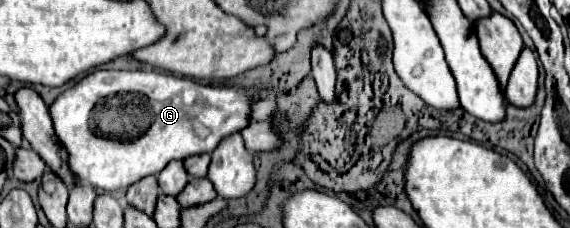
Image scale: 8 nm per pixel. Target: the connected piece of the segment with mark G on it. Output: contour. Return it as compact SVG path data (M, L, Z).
M95 70L77 86L65 90L49 108L53 126L69 152L69 166L81 182L109 192L129 188L145 176L159 174L171 160L213 152L221 140L249 126L251 106L259 100L259 88L203 86L199 82L161 72Z

